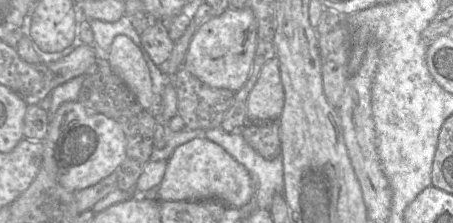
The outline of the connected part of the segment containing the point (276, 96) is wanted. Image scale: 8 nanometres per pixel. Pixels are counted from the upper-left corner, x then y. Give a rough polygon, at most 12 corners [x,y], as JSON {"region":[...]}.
{"region":[[279,61],[265,63],[247,99],[249,123],[277,122]]}

